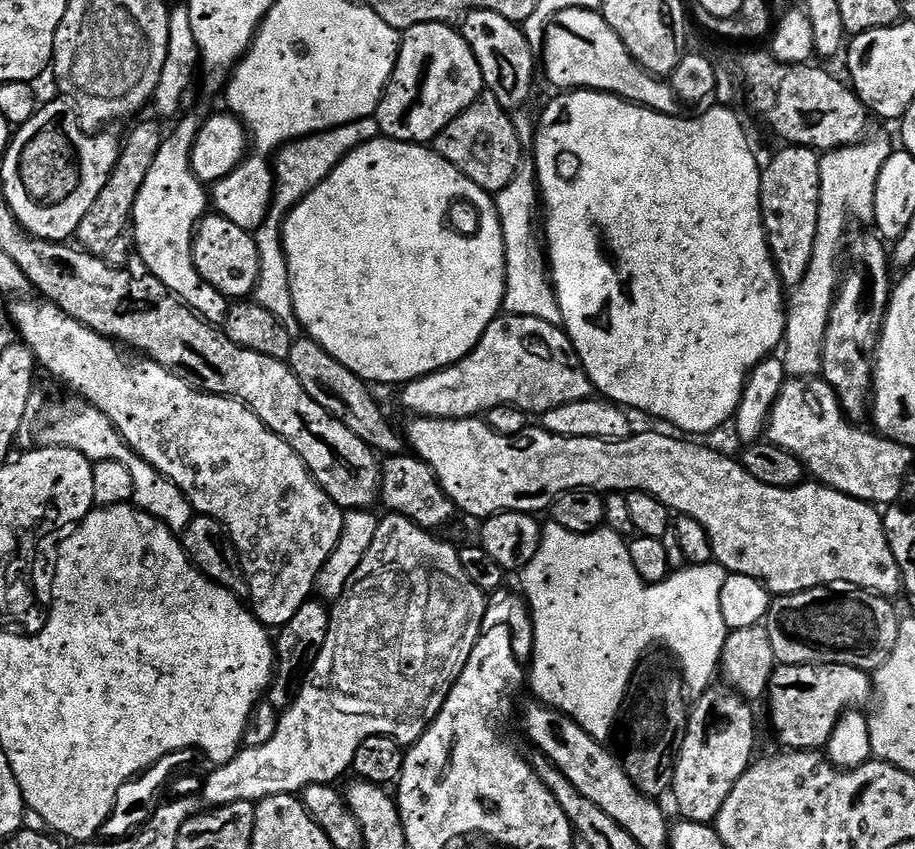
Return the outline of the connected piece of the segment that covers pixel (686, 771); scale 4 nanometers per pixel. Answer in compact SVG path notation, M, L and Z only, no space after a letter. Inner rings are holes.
M727 686L709 688L695 703L691 705L684 741L676 756L670 796L676 799L683 819L712 824L738 778L754 763L756 716L752 713L753 705Z

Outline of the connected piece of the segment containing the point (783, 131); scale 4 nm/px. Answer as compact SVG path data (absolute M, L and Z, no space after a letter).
M768 50L746 53L738 76L743 91L748 91L753 114L761 116L788 146L797 144L823 154L861 143L870 121L868 109L843 79L831 76L824 68L812 67L811 63L783 64Z

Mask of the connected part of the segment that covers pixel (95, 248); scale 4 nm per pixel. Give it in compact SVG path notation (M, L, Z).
M155 119L152 120L142 121L128 137L123 137L120 157L114 166L112 177L108 179L106 186L102 186L102 194L94 198L94 206L86 210L86 218L82 218L76 231L75 243L83 251L103 257L110 250L111 244L129 231L134 202L138 202L138 190L142 190L142 182L146 182L146 174L150 174L150 166L154 166L154 158L158 158L162 143L161 125Z

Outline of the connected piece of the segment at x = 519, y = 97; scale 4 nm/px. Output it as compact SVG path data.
M490 10L468 13L463 17L463 24L463 38L482 70L485 89L492 92L494 98L498 98L503 108L515 110L522 107L532 92L536 72L538 76L538 62L532 58L534 49L528 45L528 39L524 37L521 25L515 20L502 18L502 14L494 14Z

